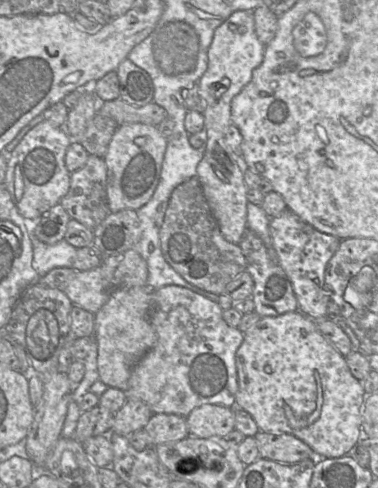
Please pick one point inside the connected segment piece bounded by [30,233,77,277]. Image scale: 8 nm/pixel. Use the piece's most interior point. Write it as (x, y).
(46, 257)

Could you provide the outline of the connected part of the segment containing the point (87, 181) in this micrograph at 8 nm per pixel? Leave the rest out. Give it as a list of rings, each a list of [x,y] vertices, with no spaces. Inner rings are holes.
[[[89,155],[85,165],[72,172],[70,187],[60,204],[73,220],[77,220],[89,229],[95,230],[110,213],[107,192],[107,167],[103,158]]]

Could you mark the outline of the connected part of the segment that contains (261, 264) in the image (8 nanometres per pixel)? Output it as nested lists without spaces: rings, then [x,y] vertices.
[[[246,230],[238,245],[240,246],[247,262],[246,272],[251,275],[254,282],[251,296],[255,306],[254,312],[259,314],[262,318],[265,316],[278,316],[288,312],[297,311],[298,303],[292,283],[274,257],[272,240],[271,248],[268,249],[254,232]]]

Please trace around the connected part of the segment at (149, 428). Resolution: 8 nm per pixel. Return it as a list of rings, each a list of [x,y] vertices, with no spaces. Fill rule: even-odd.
[[[154,414],[144,429],[151,437],[153,447],[176,442],[189,435],[186,417],[175,414]]]

